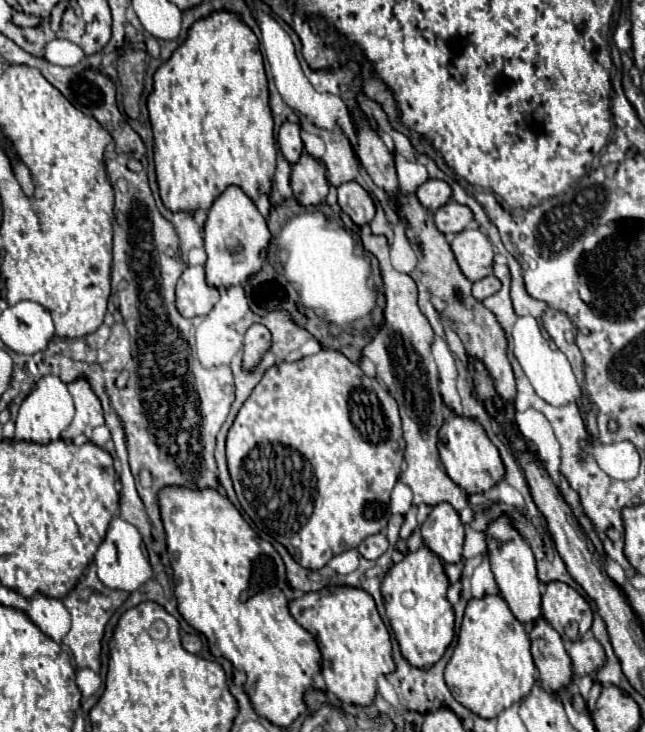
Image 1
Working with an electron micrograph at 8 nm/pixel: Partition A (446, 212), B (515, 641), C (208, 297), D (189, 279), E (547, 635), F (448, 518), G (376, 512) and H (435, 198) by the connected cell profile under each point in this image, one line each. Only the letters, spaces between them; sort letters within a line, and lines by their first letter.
A
B
C D
E
F
G
H

